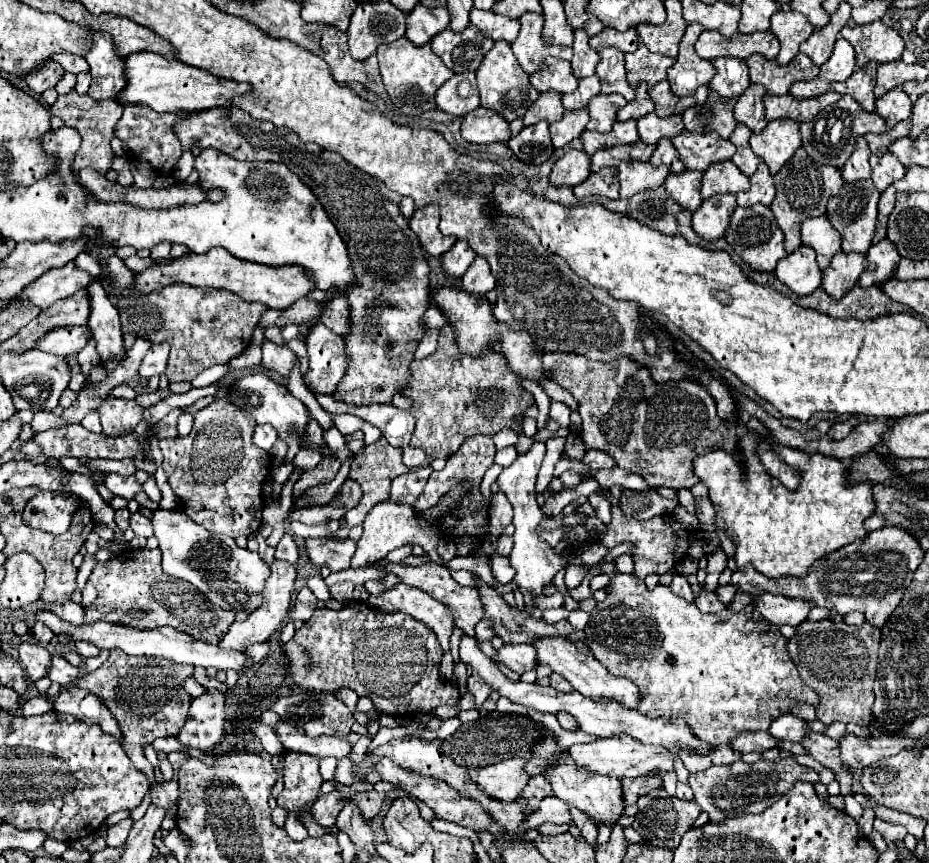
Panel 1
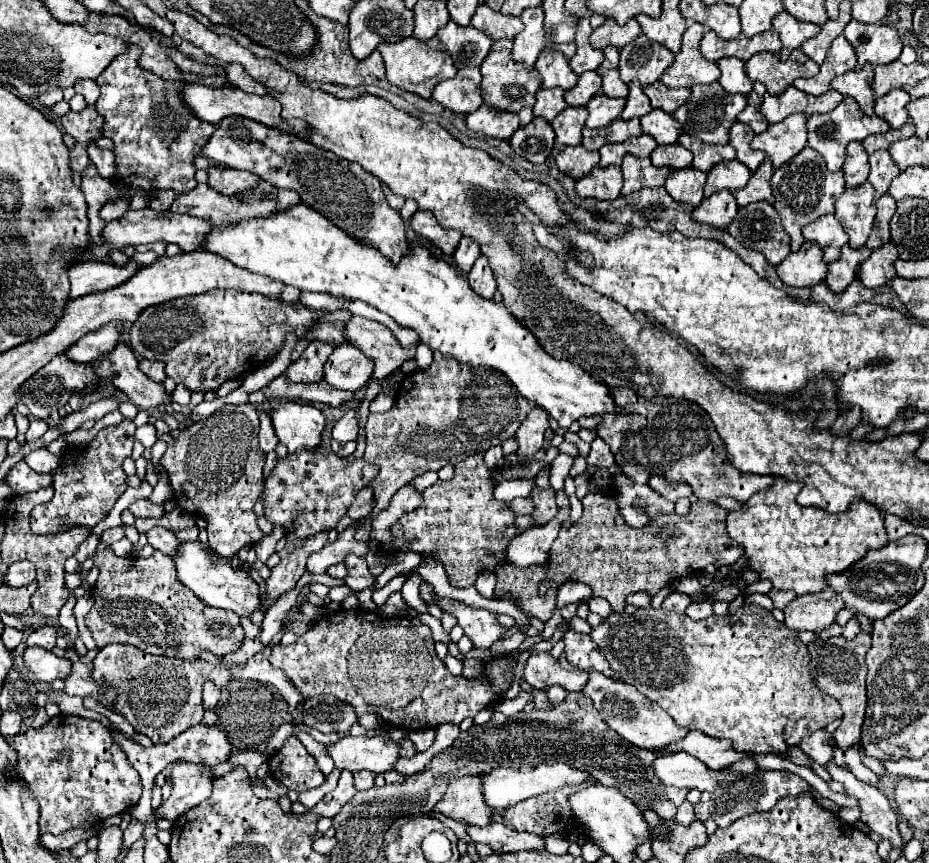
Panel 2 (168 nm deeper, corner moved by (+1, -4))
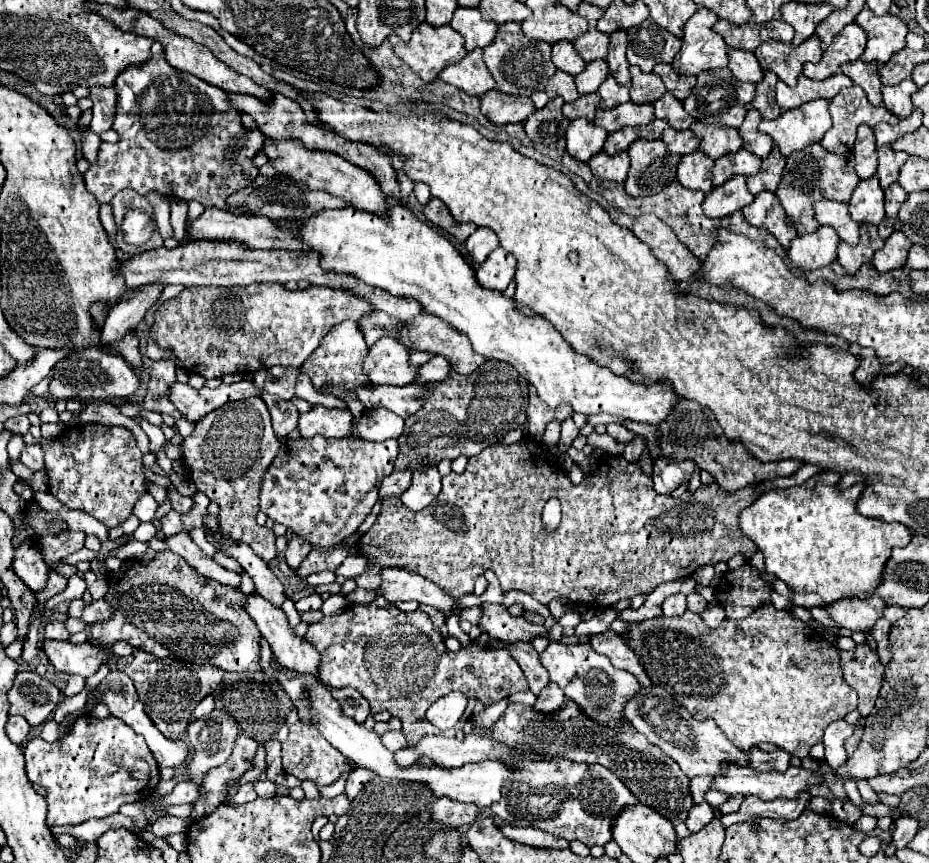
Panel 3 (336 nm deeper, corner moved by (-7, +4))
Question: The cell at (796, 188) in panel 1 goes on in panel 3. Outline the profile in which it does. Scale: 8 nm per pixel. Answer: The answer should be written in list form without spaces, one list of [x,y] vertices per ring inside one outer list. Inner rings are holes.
[[[814,143],[802,151],[792,153],[786,159],[784,175],[778,185],[776,195],[782,201],[782,207],[786,209],[790,221],[794,223],[798,235],[806,235],[816,231],[820,225],[814,219],[814,209],[812,205],[820,199],[836,199],[842,203],[848,203],[852,197],[854,187],[858,185],[858,175],[854,173],[854,161],[852,155],[832,155],[828,153],[820,143]]]

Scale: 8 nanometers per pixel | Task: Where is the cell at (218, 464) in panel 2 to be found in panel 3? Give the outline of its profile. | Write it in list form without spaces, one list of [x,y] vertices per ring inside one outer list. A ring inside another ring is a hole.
[[[250,397],[222,405],[200,419],[192,435],[188,435],[180,447],[182,461],[186,463],[188,475],[196,489],[220,505],[220,533],[248,543],[258,557],[270,563],[278,555],[274,545],[276,535],[272,529],[260,527],[256,523],[256,515],[260,511],[258,501],[262,477],[278,453],[280,441],[272,433],[266,403],[260,397]]]

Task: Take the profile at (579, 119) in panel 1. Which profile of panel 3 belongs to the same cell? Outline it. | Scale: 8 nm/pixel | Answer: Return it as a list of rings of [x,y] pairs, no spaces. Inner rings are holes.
[[[598,93],[580,95],[574,103],[566,103],[566,105],[562,107],[562,111],[564,111],[564,115],[566,115],[570,121],[574,121],[574,119],[578,119],[578,117],[584,117],[584,119],[592,121],[598,103],[600,103],[600,95],[598,95]]]

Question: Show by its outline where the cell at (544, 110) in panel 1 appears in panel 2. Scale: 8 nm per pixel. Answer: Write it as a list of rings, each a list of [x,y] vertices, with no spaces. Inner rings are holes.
[[[560,87],[538,89],[536,105],[534,105],[534,115],[536,117],[544,117],[546,121],[552,121],[564,107],[566,107],[564,89],[560,89]]]

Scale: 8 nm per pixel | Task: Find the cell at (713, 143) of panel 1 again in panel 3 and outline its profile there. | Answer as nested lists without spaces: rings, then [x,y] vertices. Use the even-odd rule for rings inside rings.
[[[694,123],[690,127],[696,137],[700,137],[700,151],[706,153],[712,159],[718,159],[728,153],[736,153],[742,149],[744,141],[736,129],[720,127],[720,125],[704,125],[704,123]]]

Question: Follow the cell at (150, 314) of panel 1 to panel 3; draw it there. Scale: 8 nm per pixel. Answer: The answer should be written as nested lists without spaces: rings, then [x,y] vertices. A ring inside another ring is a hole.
[[[252,283],[246,287],[186,287],[174,299],[168,299],[154,313],[154,325],[148,337],[154,339],[160,349],[174,353],[188,373],[202,375],[204,379],[216,379],[234,373],[256,373],[258,369],[270,369],[274,365],[300,367],[304,359],[316,349],[322,337],[340,321],[356,319],[360,313],[370,313],[368,301],[340,289],[308,287],[288,291],[280,283]]]

